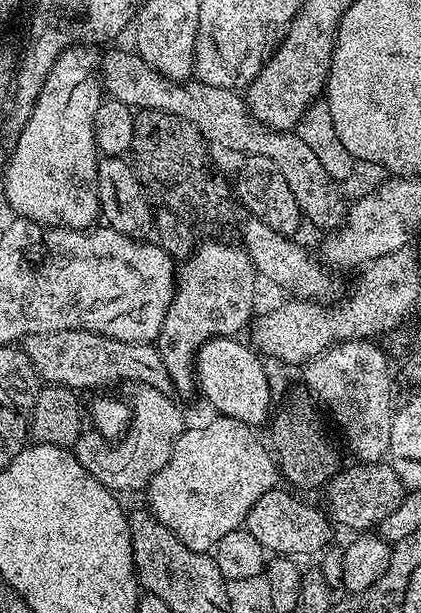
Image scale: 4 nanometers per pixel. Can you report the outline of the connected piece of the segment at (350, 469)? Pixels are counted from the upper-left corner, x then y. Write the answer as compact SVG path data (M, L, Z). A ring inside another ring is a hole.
M350 463L339 469L328 484L330 509L328 513L339 526L347 525L350 531L370 531L396 511L400 500L400 482L389 463Z

